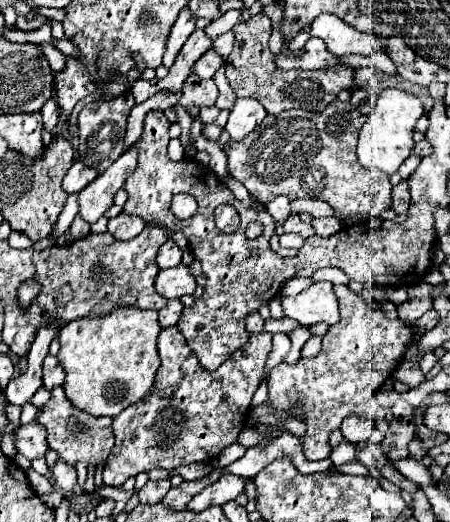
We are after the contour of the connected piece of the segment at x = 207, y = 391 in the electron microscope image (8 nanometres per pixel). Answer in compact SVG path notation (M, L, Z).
M176 326L162 328L158 352L162 366L156 372L148 396L114 418L116 444L106 460L104 484L122 486L130 476L152 468L174 470L182 464L208 462L234 444L256 388L266 376L266 360L272 350L272 334L250 334L248 342L218 370L204 370Z

